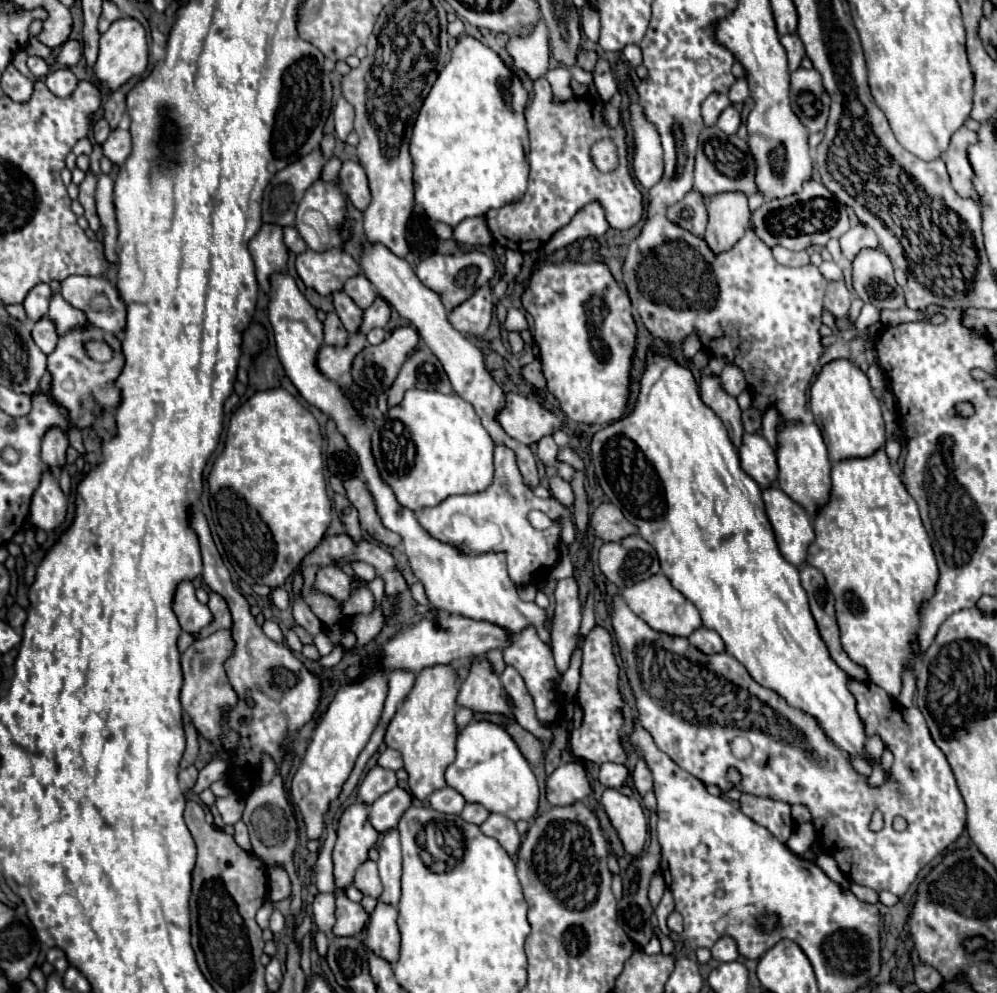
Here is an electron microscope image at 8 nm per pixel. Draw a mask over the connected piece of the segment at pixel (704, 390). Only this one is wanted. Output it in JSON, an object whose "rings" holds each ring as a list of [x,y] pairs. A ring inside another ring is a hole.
{"rings":[[[701,374],[701,400],[705,402],[705,406],[709,406],[725,424],[731,442],[735,444],[735,448],[741,446],[741,438],[743,438],[743,426],[741,426],[741,410],[737,406],[737,400],[729,394],[725,394],[721,390],[721,382],[719,378],[709,378],[705,374]]]}

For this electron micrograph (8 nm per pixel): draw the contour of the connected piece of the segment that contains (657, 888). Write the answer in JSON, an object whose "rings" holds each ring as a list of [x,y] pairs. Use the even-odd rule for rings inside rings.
{"rings":[[[657,872],[655,876],[653,876],[653,880],[651,880],[651,886],[649,886],[649,900],[651,900],[651,904],[653,906],[657,906],[657,902],[661,900],[661,896],[663,896],[663,892],[666,890],[666,884],[663,882],[663,878],[661,878],[661,874]]]}

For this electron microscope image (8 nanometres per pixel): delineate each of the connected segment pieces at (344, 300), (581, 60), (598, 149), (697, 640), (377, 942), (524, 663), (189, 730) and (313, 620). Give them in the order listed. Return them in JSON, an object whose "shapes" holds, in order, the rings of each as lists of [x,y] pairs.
{"shapes":[[[[341,290],[333,292],[331,298],[333,298],[335,312],[341,318],[343,326],[347,328],[347,332],[357,332],[359,326],[361,326],[361,314],[363,314],[363,310],[345,292],[341,292]]],[[[582,50],[577,57],[577,65],[587,72],[595,69],[599,55],[595,51]]],[[[601,140],[593,146],[591,150],[593,154],[593,162],[601,172],[609,172],[614,170],[618,165],[618,156],[615,152],[615,144],[611,140]]],[[[705,626],[697,628],[691,636],[689,636],[689,642],[701,650],[703,654],[717,654],[717,652],[723,652],[725,646],[723,646],[723,640],[721,636],[715,632],[715,630],[709,630]]],[[[377,902],[367,924],[367,946],[387,962],[397,962],[399,958],[399,928],[397,928],[397,908],[387,902]]],[[[527,626],[517,638],[513,638],[511,646],[503,650],[503,658],[505,664],[513,666],[522,676],[527,690],[535,702],[535,712],[537,718],[543,724],[551,724],[559,718],[559,702],[557,702],[557,684],[559,684],[559,672],[555,670],[555,662],[553,662],[553,654],[547,642],[543,642],[535,630],[535,626]]],[[[183,714],[183,724],[185,724],[185,736],[187,736],[187,748],[185,748],[185,754],[181,758],[181,768],[185,766],[191,766],[195,762],[195,756],[197,756],[197,730],[191,722],[191,718],[187,714]]],[[[297,596],[295,602],[293,602],[293,618],[295,618],[295,624],[305,628],[311,636],[315,636],[323,630],[319,618],[309,610],[309,606],[301,600],[301,596]]]]}

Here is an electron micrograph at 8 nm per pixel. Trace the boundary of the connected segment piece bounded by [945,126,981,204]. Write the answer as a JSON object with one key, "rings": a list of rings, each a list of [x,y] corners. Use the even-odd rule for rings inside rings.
{"rings":[[[965,126],[959,128],[949,144],[949,150],[945,154],[945,166],[951,176],[951,186],[961,198],[973,198],[977,204],[981,204],[981,198],[973,186],[973,166],[969,166],[967,148],[971,144],[977,144],[977,134],[973,130],[967,130]]]}

